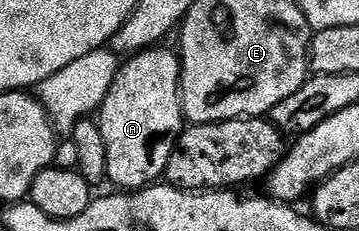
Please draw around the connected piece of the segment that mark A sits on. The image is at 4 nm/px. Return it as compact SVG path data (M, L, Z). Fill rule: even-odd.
M166 46L133 53L119 67L112 90L108 90L108 98L104 98L96 113L106 147L106 180L109 183L119 184L122 190L137 190L165 177L174 143L184 131L182 99L178 97L180 76L179 53L169 52Z

